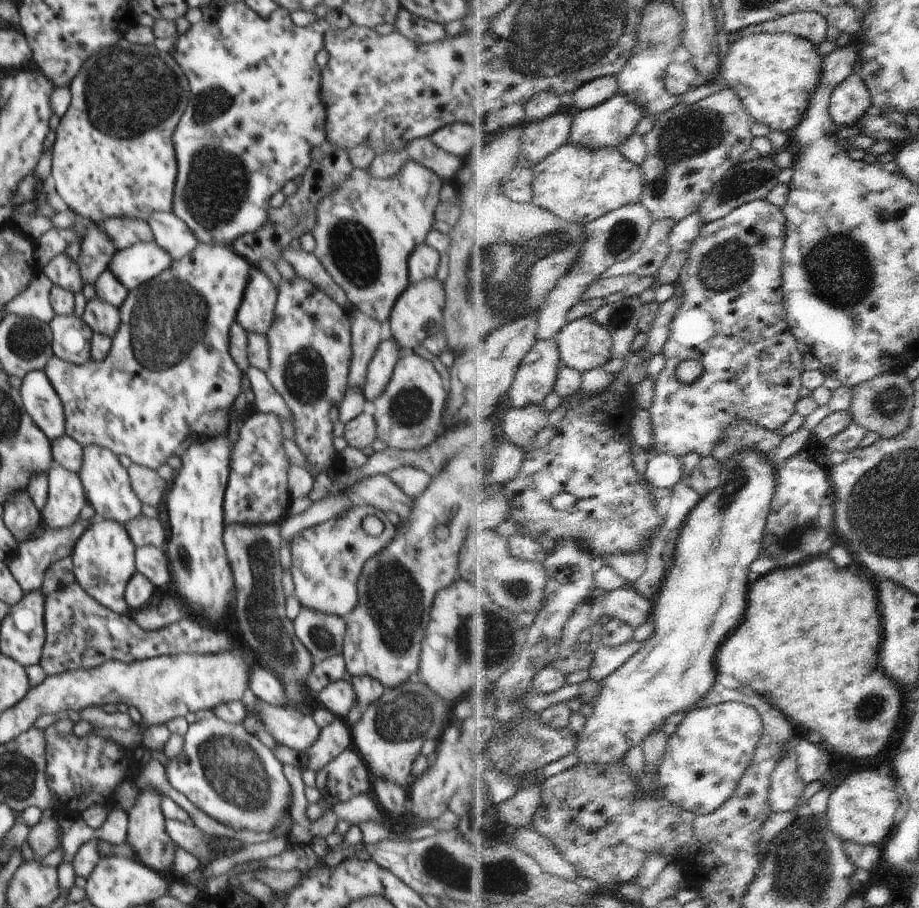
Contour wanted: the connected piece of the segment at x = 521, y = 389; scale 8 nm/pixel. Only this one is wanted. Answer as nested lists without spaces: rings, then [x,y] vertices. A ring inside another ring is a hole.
[[[558,340],[539,341],[523,361],[508,398],[513,407],[544,405],[554,392],[563,368]]]

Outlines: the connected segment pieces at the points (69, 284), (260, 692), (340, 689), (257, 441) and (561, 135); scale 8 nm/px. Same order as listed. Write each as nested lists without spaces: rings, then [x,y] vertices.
[[[66,252],[52,258],[52,261],[48,262],[46,267],[41,268],[41,270],[53,286],[61,287],[74,295],[83,290],[84,283],[78,271],[78,266],[74,260],[67,256]]]
[[[257,663],[249,668],[248,683],[249,690],[258,700],[270,705],[288,706],[284,688],[278,678]]]
[[[341,679],[332,682],[318,694],[318,702],[325,706],[332,715],[346,720],[350,709],[355,706],[357,697],[351,682]]]
[[[254,411],[250,418],[240,422],[239,438],[231,449],[229,480],[223,497],[223,520],[225,525],[272,525],[288,518],[292,497],[287,475],[291,466],[283,446],[282,422],[276,414]]]
[[[570,112],[553,115],[527,125],[520,156],[521,166],[532,169],[563,148],[572,137],[576,116]]]

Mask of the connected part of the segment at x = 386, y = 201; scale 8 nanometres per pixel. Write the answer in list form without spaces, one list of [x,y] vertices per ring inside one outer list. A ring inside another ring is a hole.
[[[406,158],[400,171],[388,179],[375,180],[366,169],[354,169],[343,184],[320,202],[317,222],[311,232],[315,239],[313,254],[347,295],[351,306],[378,323],[389,319],[396,300],[410,284],[408,258],[417,245],[425,243],[428,232],[439,226],[435,212],[452,191],[432,170]]]

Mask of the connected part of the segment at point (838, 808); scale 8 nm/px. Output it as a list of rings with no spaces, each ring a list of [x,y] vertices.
[[[862,772],[852,774],[850,778],[834,792],[830,800],[827,820],[831,830],[834,830],[842,839],[855,841],[864,845],[887,845],[887,840],[893,835],[896,823],[896,814],[902,806],[902,798],[898,792],[898,780],[891,776],[884,776],[882,772]]]

